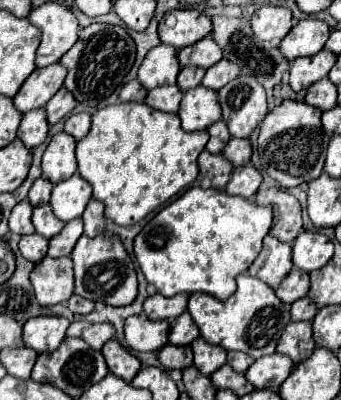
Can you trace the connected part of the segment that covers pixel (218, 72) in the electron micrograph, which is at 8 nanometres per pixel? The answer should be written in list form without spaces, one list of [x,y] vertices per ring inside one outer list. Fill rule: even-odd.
[[[221,59],[217,65],[207,69],[207,73],[203,77],[203,85],[217,91],[219,87],[227,85],[229,81],[233,81],[237,75],[239,75],[239,65],[227,61],[227,59]]]

